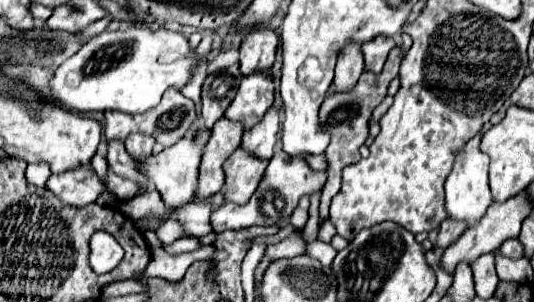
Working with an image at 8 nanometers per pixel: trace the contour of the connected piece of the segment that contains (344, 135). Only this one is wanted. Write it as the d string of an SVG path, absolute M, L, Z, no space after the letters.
M395 45L393 51L389 53L387 61L385 61L385 67L381 73L363 73L359 83L355 85L355 89L347 91L347 93L333 93L329 95L323 105L321 105L321 127L331 135L331 143L325 151L325 157L327 157L327 183L321 191L321 205L319 205L319 215L321 219L327 219L329 215L329 203L333 199L333 195L341 189L341 171L345 165L351 165L351 163L357 163L361 159L359 155L359 147L365 143L367 135L369 135L369 117L373 113L373 109L383 101L383 97L387 95L387 85L391 83L393 77L397 77L399 73L399 63L403 59L403 49L401 45Z

